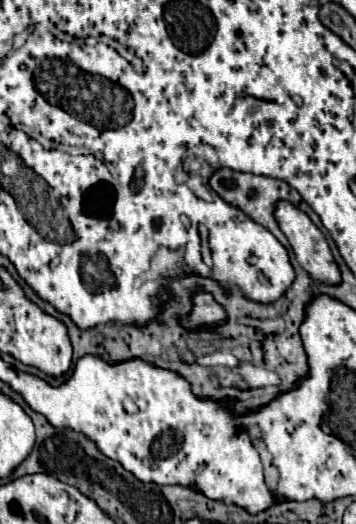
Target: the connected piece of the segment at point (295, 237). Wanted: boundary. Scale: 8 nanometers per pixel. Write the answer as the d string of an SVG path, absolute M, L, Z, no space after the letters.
M286 200L276 202L276 206L274 206L274 218L276 218L280 230L284 232L284 236L288 238L288 242L290 242L294 254L296 254L296 260L300 262L300 266L302 266L312 278L316 278L316 280L320 280L320 282L338 284L338 280L340 280L338 266L336 266L334 258L332 258L332 252L330 252L330 248L328 248L328 242L326 242L324 234L314 226L314 222L312 222L302 210L298 210L294 204L290 204L290 202L286 202Z

